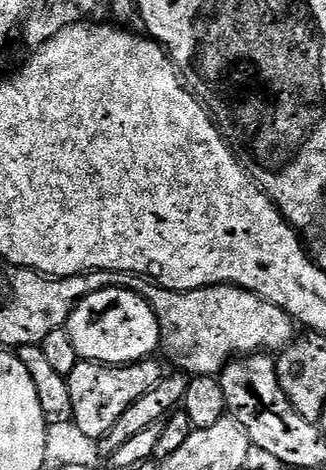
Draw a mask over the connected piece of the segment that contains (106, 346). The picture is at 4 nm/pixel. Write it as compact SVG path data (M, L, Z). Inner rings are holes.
M104 288L80 300L69 316L67 327L78 358L106 366L148 360L161 342L159 322L149 303L132 290L122 288Z

